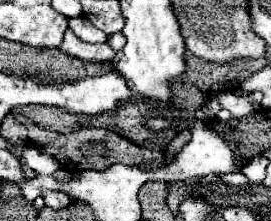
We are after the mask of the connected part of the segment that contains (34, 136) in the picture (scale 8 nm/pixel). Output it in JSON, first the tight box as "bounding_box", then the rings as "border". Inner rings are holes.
{"bounding_box":[21,116,163,174],"border":[[[21,116],[21,124],[25,124],[29,130],[29,142],[41,152],[55,156],[61,168],[69,170],[71,174],[79,174],[83,170],[105,170],[111,164],[143,164],[151,160],[163,160],[163,152],[141,148],[105,128],[83,128],[71,134],[59,134],[53,130],[43,130],[37,124],[33,124],[29,118],[23,118],[23,116]]]}

